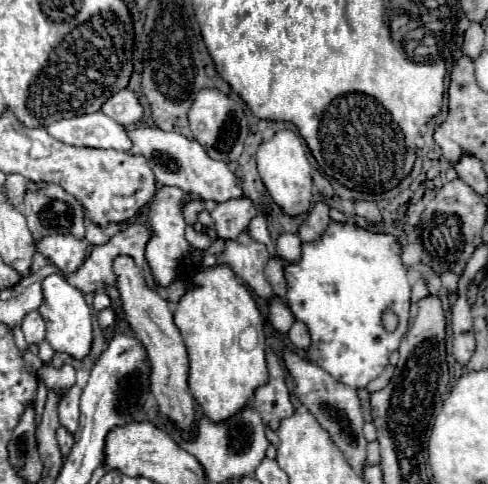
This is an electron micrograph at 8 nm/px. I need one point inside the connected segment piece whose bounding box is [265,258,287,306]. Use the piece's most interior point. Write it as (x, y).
(274, 270)

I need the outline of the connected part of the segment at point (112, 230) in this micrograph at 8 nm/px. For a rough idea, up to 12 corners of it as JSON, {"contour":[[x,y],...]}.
{"contour":[[85,220],[87,238],[93,246],[107,244],[115,234],[129,226],[111,224],[99,228]]}

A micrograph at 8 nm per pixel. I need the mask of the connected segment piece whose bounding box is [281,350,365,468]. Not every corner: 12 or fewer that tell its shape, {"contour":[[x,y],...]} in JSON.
{"contour":[[293,350],[283,364],[295,398],[329,432],[351,468],[363,468],[355,390]]}

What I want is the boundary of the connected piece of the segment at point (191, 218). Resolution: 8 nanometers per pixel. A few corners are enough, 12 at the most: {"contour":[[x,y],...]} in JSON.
{"contour":[[189,202],[183,206],[187,224],[195,224],[199,212],[205,210],[203,202]]}

